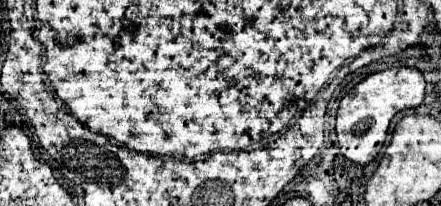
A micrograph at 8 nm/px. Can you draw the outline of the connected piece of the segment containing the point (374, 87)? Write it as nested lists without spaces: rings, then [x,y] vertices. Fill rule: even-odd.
[[[401,66],[367,76],[349,94],[343,96],[337,110],[335,132],[337,132],[341,154],[355,164],[361,166],[369,164],[379,154],[385,142],[385,134],[391,118],[405,108],[421,106],[423,98],[425,98],[425,78],[417,68]]]

